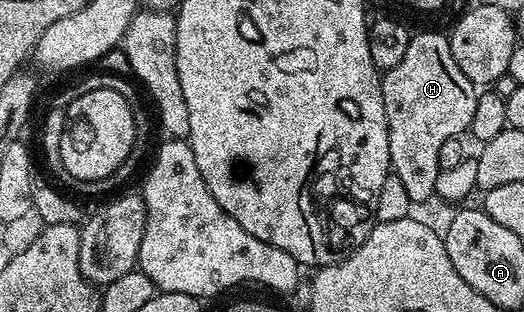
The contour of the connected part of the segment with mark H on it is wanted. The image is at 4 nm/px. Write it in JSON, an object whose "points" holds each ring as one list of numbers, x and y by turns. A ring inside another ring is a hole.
{"points":[[418,33,412,36,408,49,405,51,401,63,397,67,386,70,382,74,383,102,387,116,387,130,389,131,389,155,391,156,391,173,405,187,409,199,413,203,427,201,436,196,437,175,440,167,438,156,442,144,447,139,462,138,470,130,473,123,473,111,477,107,479,93,477,87,469,79,465,79,465,71,457,67,457,59,453,59,451,42,448,34]]}

